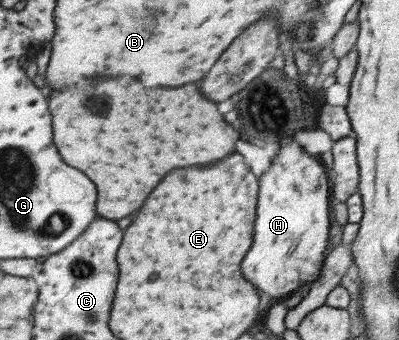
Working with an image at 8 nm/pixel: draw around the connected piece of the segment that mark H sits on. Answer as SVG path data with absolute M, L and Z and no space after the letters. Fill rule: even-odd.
M292 137L280 138L280 150L276 159L270 163L270 169L260 177L260 195L254 227L254 243L242 261L242 275L254 283L254 287L267 293L274 302L288 298L304 285L316 283L320 278L320 269L325 262L330 239L331 199L328 177L319 157L312 157L294 141Z

